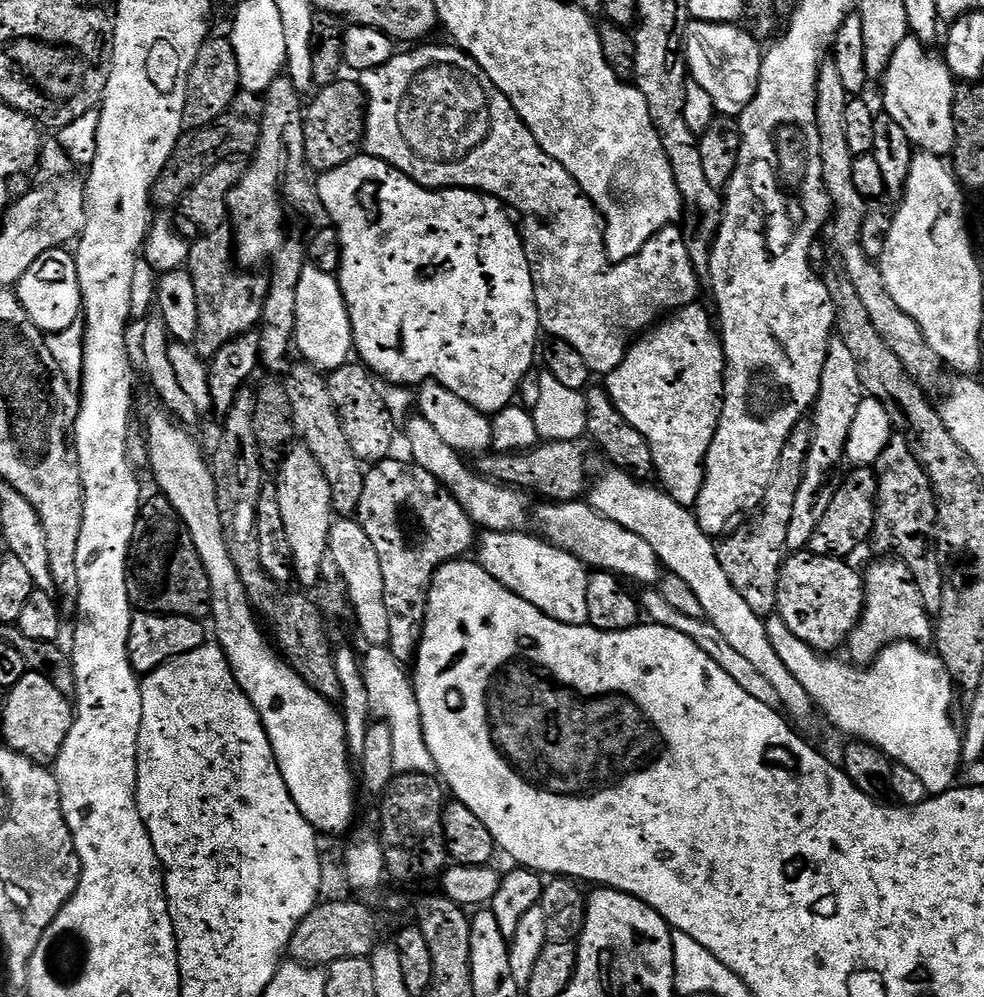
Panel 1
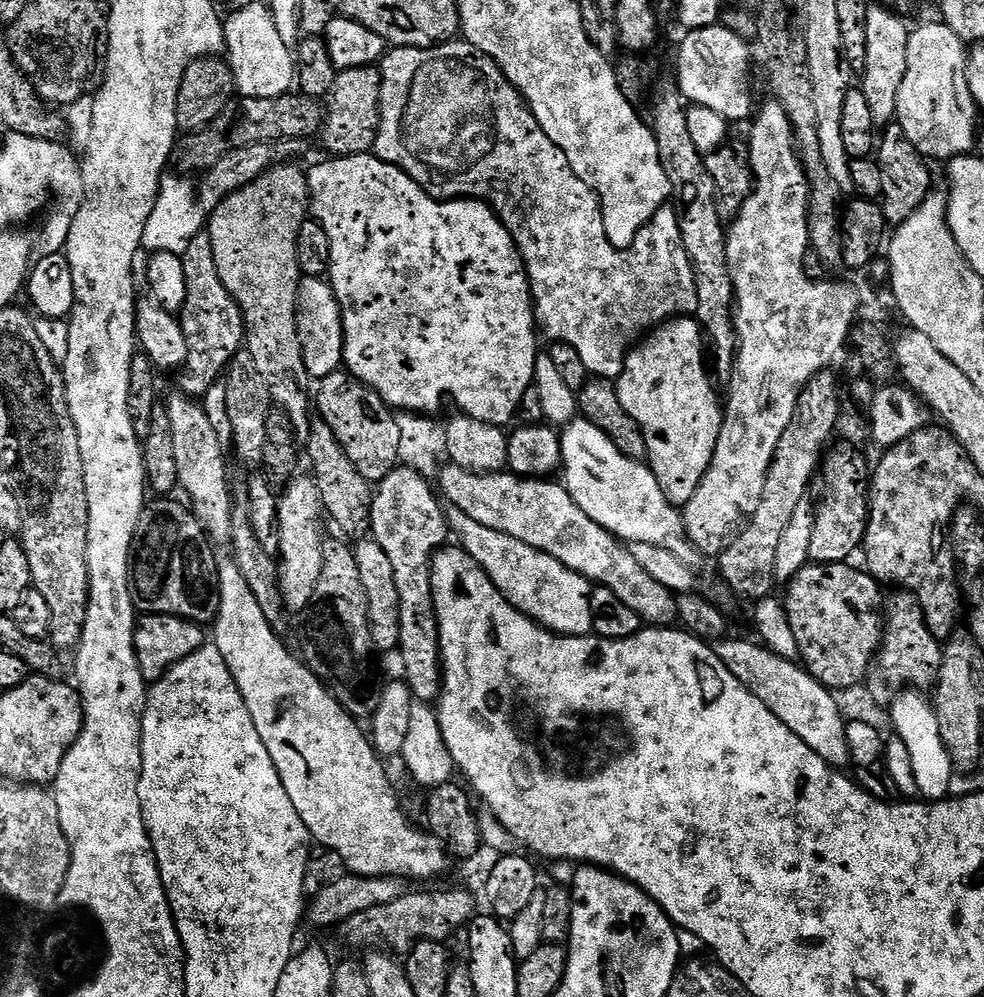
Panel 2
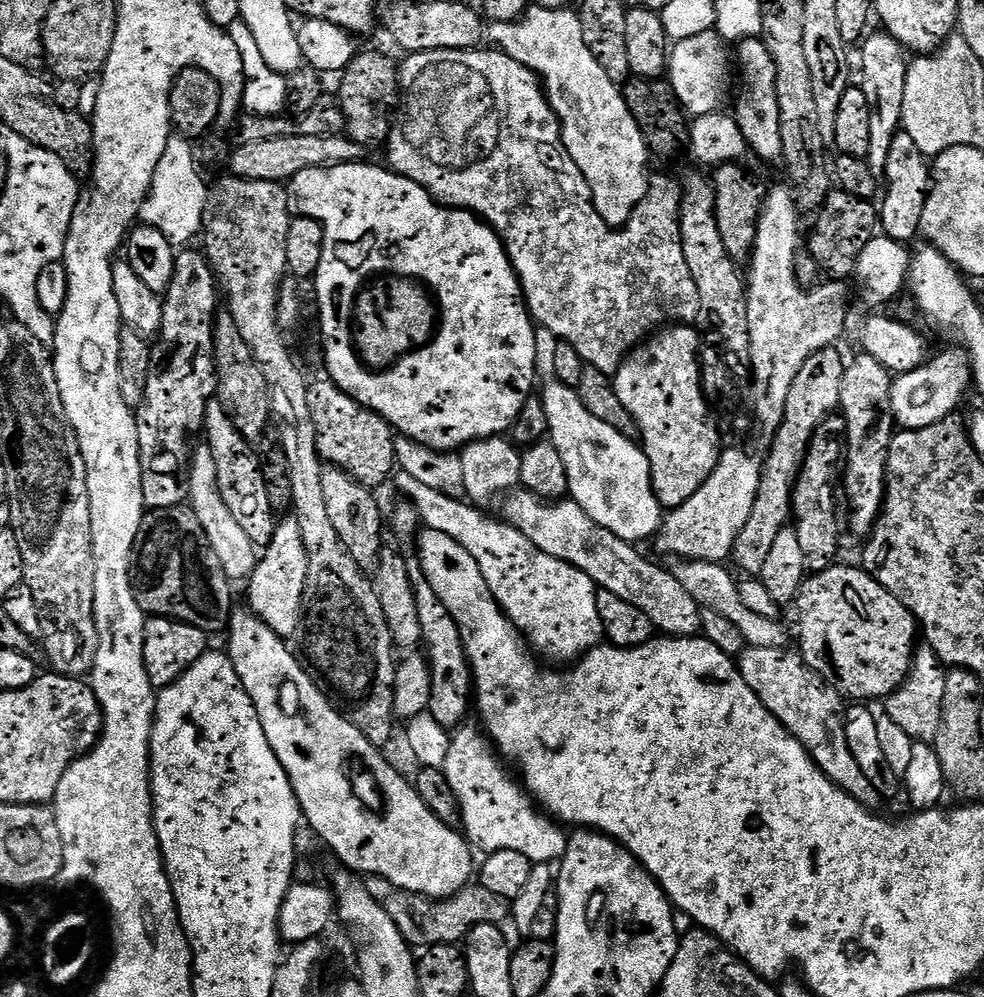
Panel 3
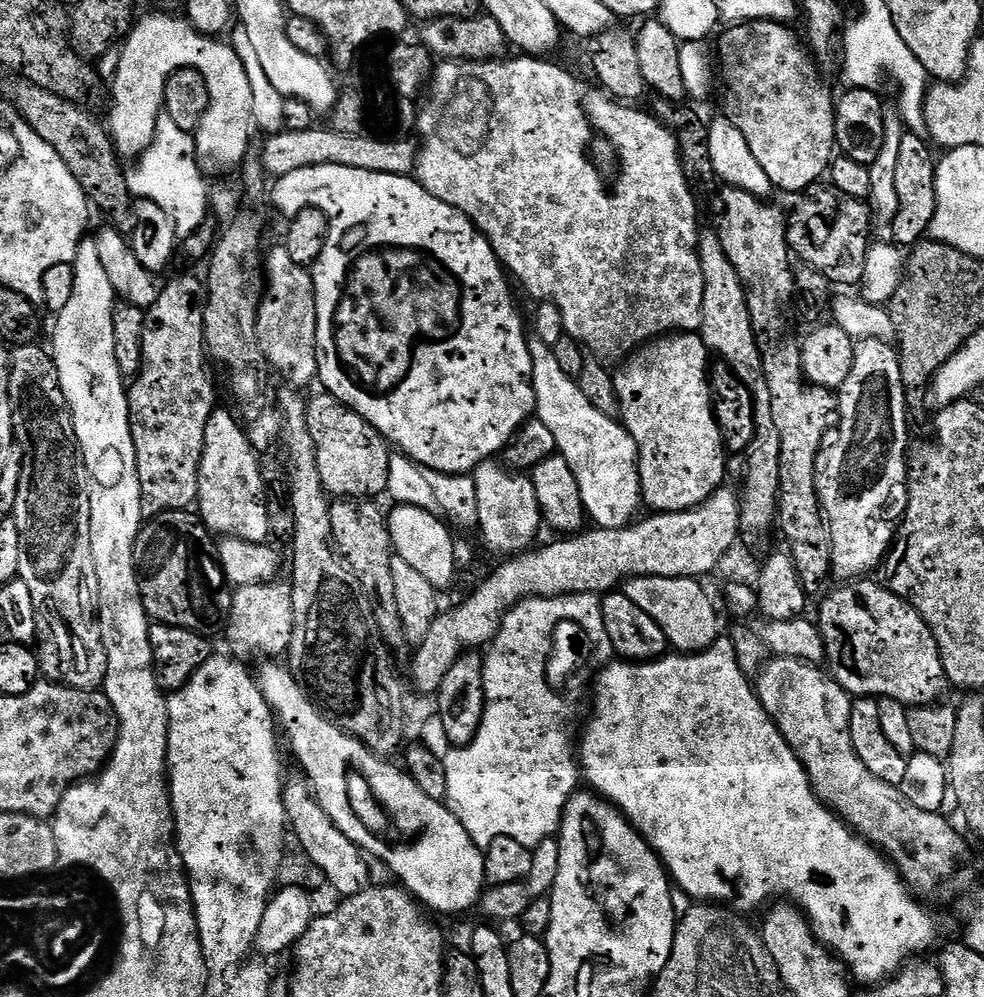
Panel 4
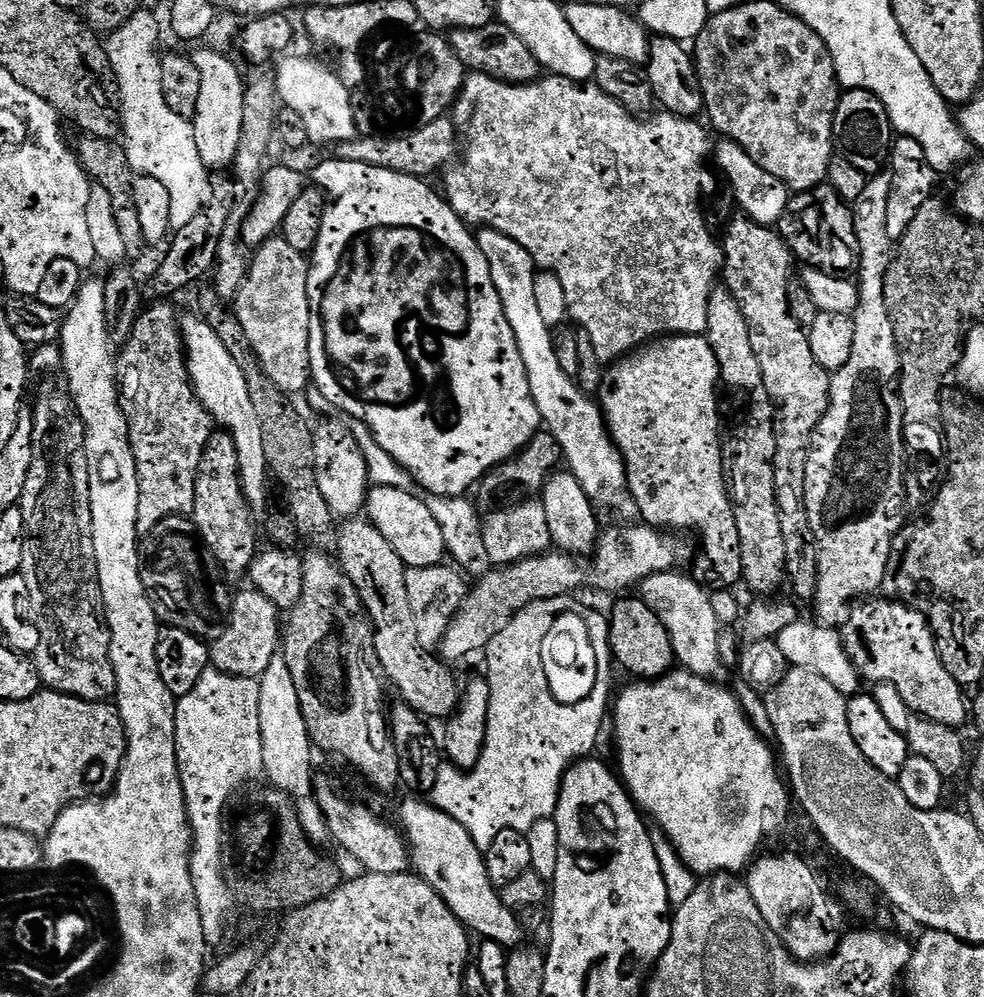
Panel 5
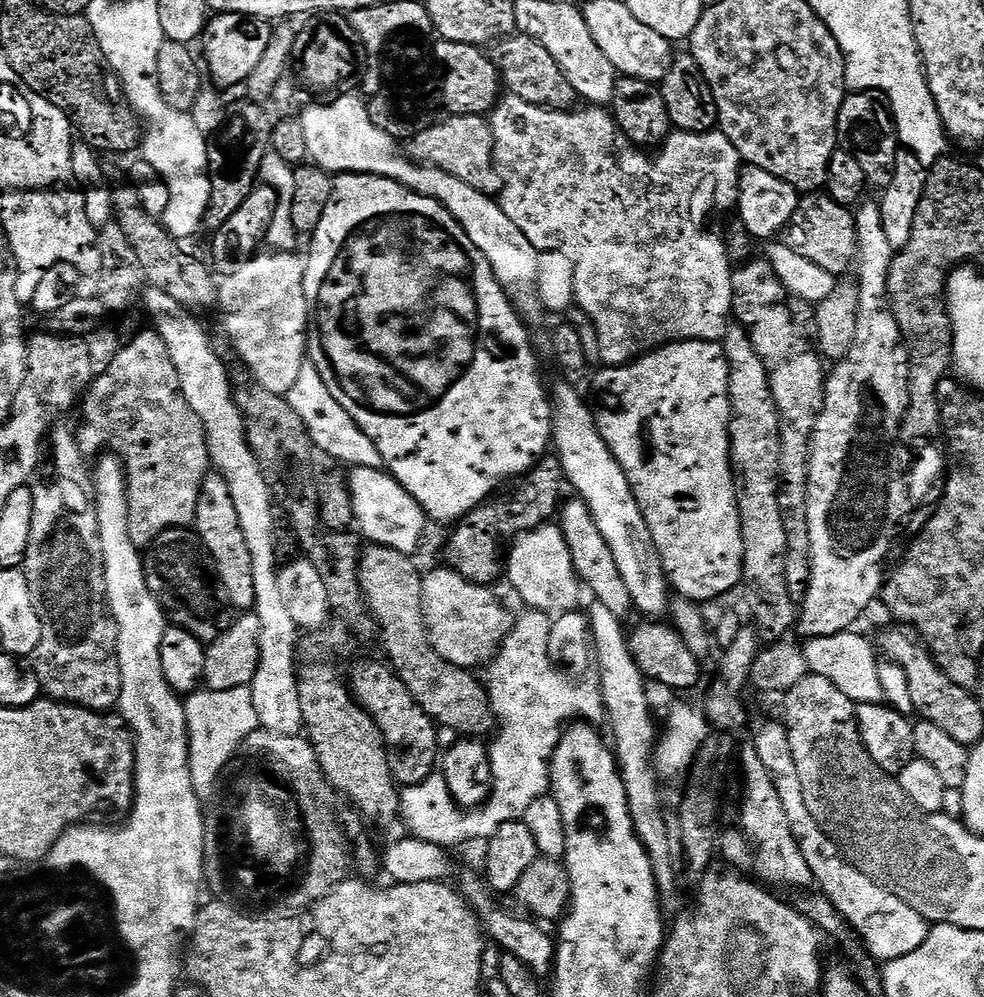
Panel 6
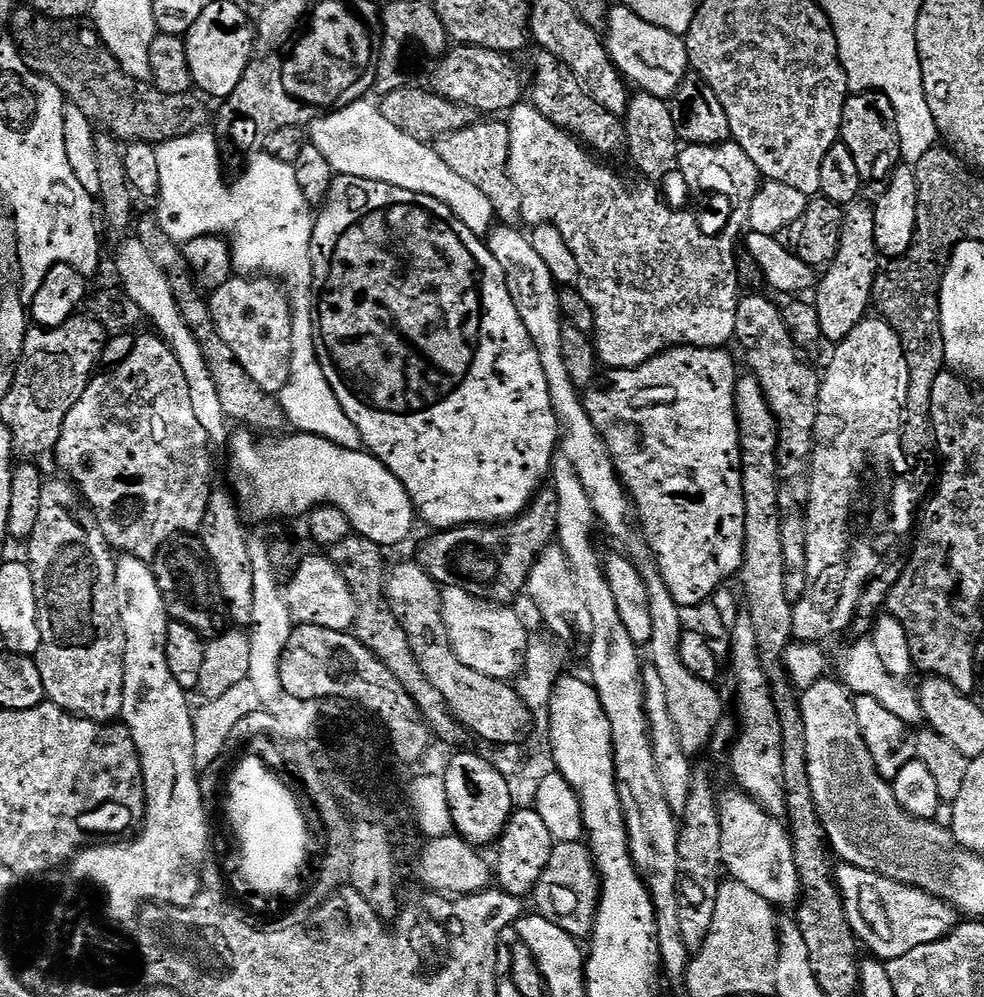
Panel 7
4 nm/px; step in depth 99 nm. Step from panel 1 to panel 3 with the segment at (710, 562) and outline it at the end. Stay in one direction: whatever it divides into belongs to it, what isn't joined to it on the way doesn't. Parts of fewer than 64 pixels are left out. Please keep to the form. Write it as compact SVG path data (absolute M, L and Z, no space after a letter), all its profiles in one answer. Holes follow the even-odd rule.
M559 382L549 383L545 388L548 389L542 392L542 399L548 419L548 436L558 454L562 454L562 466L566 466L570 499L582 506L582 510L586 510L586 514L590 514L590 518L594 518L598 526L610 530L610 534L629 542L651 541L660 530L662 509L652 489L650 462L643 447L636 440L624 437L613 426L608 426L606 422L590 414L582 404L577 389L567 388Z

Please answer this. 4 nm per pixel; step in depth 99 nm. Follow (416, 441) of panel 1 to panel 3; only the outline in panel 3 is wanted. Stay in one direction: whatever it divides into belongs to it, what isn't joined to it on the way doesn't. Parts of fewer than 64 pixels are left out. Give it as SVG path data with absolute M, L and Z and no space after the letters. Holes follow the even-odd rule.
M513 490L507 493L504 502L503 523L526 534L542 554L550 554L550 558L558 558L585 572L596 583L597 589L618 594L622 602L641 608L646 618L650 618L653 629L660 631L661 628L664 631L661 633L672 638L695 637L701 631L701 606L694 602L672 572L667 567L651 564L646 557L640 556L636 549L639 547L598 526L598 522L594 522L594 518L590 518L590 514L570 498L553 502L527 490Z

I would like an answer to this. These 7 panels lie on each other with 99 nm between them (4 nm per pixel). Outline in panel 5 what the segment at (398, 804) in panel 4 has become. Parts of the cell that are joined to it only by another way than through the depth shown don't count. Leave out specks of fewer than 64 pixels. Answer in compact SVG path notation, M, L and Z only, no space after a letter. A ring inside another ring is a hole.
M408 798L400 808L400 820L404 823L402 835L410 849L410 864L415 875L426 883L450 906L465 928L476 932L484 940L493 940L511 950L525 939L526 933L518 922L515 911L504 905L501 893L490 882L484 852L470 838L461 824L454 822L450 814L438 810L424 798Z

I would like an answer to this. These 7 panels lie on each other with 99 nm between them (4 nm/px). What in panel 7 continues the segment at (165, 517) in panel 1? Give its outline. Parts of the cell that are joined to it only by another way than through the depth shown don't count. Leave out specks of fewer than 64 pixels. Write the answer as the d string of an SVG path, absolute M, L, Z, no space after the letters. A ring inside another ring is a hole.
M199 535L173 536L158 550L150 567L158 582L158 590L162 590L169 617L175 623L190 626L190 630L203 636L205 641L213 640L225 631L230 620L228 607L224 605L222 586L218 586L218 574L210 562L210 554L206 554L206 546Z

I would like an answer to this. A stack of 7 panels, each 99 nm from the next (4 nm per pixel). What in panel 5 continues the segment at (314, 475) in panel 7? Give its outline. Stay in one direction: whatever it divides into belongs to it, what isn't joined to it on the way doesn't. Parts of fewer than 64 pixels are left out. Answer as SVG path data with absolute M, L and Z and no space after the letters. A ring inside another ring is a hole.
M373 487L368 493L366 516L382 534L382 538L394 546L398 558L402 558L408 568L425 568L440 564L446 553L441 527L424 505L423 499L414 493L412 490Z

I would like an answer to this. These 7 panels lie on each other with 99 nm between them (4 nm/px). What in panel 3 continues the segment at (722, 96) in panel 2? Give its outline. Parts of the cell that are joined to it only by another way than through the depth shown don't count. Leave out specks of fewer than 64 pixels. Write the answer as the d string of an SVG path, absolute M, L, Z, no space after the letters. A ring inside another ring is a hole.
M714 30L682 39L673 45L669 53L668 82L679 98L681 107L689 115L705 116L719 111L723 105L721 102L728 82L730 62L732 63L730 52L726 48L727 43Z

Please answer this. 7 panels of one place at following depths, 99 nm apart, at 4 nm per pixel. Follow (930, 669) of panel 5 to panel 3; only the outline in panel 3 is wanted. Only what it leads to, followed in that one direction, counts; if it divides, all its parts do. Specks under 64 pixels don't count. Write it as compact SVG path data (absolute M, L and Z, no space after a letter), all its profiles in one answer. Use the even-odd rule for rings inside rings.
M833 566L825 572L809 575L800 587L800 595L794 601L794 609L800 615L800 645L798 651L813 672L836 689L841 697L852 699L852 702L872 702L892 695L901 688L908 678L913 659L918 651L918 625L916 620L877 582L875 575L864 571L863 567L840 568Z

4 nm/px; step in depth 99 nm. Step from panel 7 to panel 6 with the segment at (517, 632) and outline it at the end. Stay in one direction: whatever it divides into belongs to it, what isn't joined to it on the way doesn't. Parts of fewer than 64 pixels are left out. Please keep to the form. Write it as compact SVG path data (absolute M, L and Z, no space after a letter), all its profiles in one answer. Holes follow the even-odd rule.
M441 566L433 572L425 571L422 576L422 602L424 603L424 624L428 627L428 641L435 652L446 662L450 662L459 668L476 670L479 664L491 665L492 660L498 654L500 643L508 635L514 623L513 613L508 613L500 605L498 597L492 593L491 587L483 584L475 584L462 574L458 574L453 568Z

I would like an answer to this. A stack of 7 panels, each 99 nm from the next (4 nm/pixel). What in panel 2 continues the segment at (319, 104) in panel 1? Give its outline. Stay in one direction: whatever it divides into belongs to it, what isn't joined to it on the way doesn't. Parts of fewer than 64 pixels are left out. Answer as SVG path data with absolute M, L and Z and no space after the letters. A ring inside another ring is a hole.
M345 68L337 71L334 86L326 98L326 111L324 124L320 128L319 143L324 143L324 148L333 157L362 156L371 153L376 147L378 130L380 129L380 69L370 68Z

